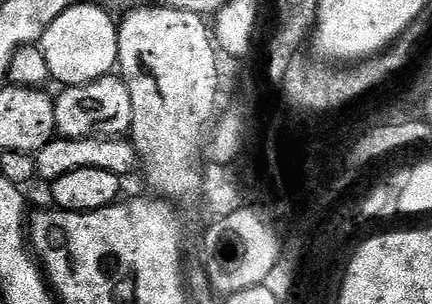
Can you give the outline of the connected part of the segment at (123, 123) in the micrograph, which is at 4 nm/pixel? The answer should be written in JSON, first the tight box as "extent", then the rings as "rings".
{"extent":[54,75,134,141],"rings":[[[109,75],[94,83],[70,85],[55,94],[54,119],[56,131],[61,138],[69,137],[77,141],[79,137],[97,135],[124,135],[132,128],[134,110],[130,108],[130,91],[123,77]]]}

